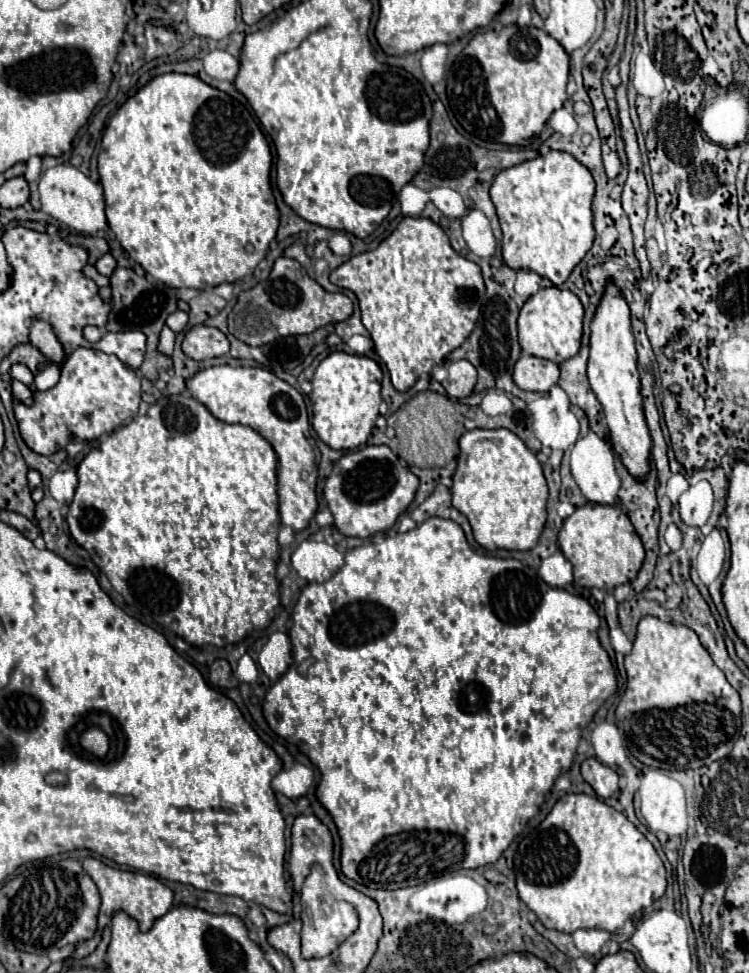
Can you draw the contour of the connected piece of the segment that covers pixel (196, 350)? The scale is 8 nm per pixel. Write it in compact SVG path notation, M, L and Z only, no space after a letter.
M197 325L185 335L183 351L187 357L191 357L195 361L203 361L203 359L221 357L221 355L229 353L229 341L227 341L225 333L221 333L219 329L207 327L207 325Z

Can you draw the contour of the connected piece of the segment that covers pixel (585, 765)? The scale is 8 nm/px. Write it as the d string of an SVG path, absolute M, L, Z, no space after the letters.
M589 757L581 763L581 775L601 799L611 797L617 791L617 773L611 767L599 763L595 757Z

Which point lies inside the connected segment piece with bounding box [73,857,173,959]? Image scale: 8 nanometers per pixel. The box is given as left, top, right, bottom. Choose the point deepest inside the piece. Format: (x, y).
(141, 896)

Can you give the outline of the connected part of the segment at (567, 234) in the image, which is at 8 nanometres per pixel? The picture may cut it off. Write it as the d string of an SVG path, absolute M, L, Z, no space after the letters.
M549 151L537 159L523 161L509 169L503 169L491 185L491 201L497 209L497 217L503 229L503 259L511 269L529 269L547 277L553 285L567 281L575 265L585 257L595 239L591 201L595 195L595 181L585 165L565 151Z

